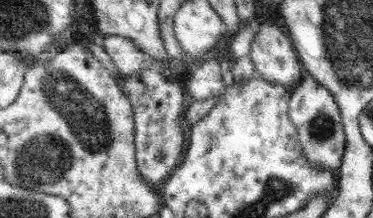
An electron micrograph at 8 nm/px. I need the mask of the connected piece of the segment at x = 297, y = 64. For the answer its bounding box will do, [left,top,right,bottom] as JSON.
[249,23,302,92]

